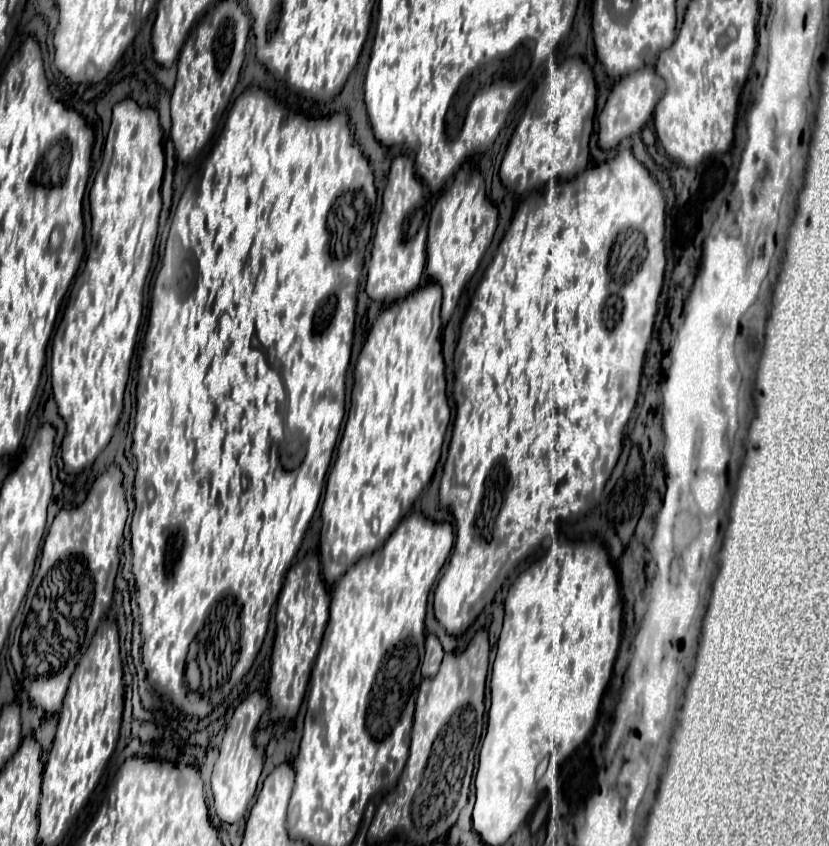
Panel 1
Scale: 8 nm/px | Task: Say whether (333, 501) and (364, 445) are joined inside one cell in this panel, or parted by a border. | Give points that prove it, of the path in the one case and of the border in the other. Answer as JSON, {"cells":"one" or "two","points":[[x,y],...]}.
{"cells":"one","points":[[329,498],[351,456]]}

